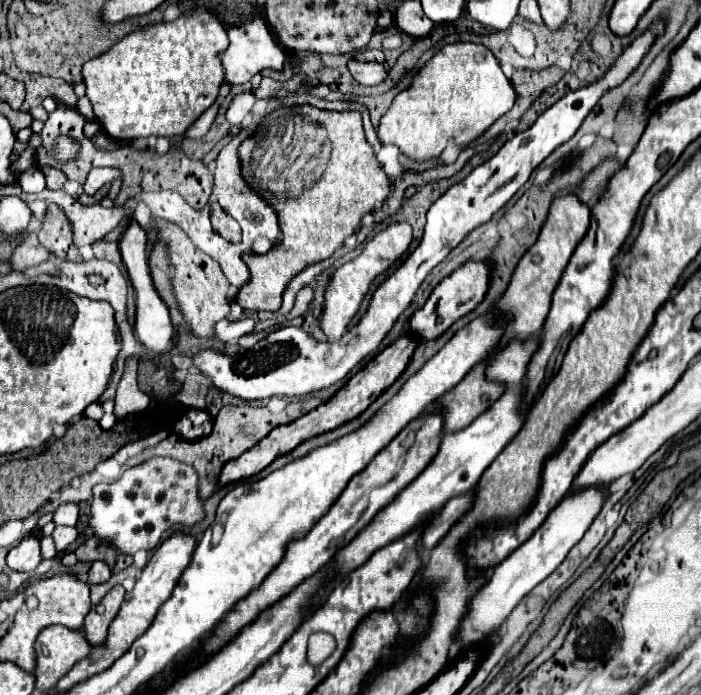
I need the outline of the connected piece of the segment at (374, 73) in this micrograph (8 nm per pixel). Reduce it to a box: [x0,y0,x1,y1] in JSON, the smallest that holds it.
[348,58,386,86]

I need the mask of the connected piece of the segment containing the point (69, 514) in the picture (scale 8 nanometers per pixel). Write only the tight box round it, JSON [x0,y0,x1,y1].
[54,504,80,526]

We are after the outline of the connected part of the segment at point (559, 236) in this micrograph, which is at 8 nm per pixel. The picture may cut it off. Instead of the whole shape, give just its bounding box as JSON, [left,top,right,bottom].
[500,194,590,346]

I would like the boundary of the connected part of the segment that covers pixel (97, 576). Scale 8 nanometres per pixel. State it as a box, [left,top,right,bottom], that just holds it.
[88,560,112,584]

